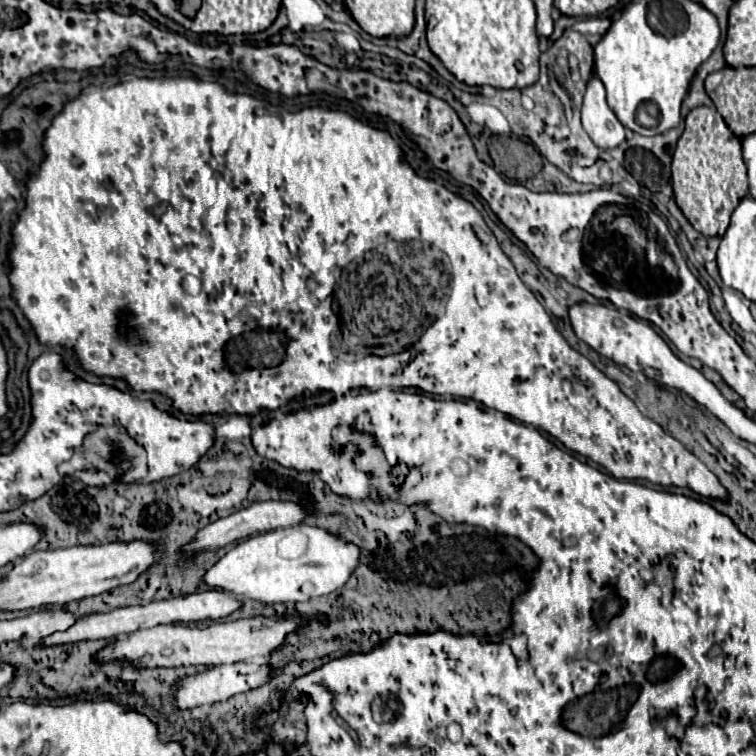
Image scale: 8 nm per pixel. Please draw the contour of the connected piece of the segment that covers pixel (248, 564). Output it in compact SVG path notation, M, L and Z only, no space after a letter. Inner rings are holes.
M311 525L295 527L295 531L305 533L307 547L299 557L283 557L279 553L281 537L287 531L275 529L261 533L257 537L249 537L247 541L237 543L231 551L227 551L203 577L203 581L211 589L227 589L241 597L251 597L261 603L287 603L287 601L307 601L321 595L329 595L341 589L351 573L359 565L361 549L355 543L343 541L339 535Z

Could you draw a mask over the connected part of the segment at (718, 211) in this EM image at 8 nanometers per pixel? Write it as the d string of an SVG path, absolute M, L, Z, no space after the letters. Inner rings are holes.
M695 107L685 117L685 131L677 141L671 163L673 197L691 225L707 237L723 237L729 217L747 195L747 167L741 157L741 139L731 133L715 107Z

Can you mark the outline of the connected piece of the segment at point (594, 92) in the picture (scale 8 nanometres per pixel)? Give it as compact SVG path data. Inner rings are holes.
M597 75L587 83L581 106L581 122L591 141L601 149L613 149L625 141L625 127L605 101L605 87Z

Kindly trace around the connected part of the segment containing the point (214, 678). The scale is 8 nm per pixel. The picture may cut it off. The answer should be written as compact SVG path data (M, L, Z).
M241 661L241 663L211 667L209 671L203 671L195 677L185 677L179 681L179 691L175 693L175 705L181 709L193 709L193 707L225 701L237 693L247 693L251 689L265 685L267 681L271 681L271 671L273 671L273 667L267 665L265 661L261 661L261 663L259 661Z

